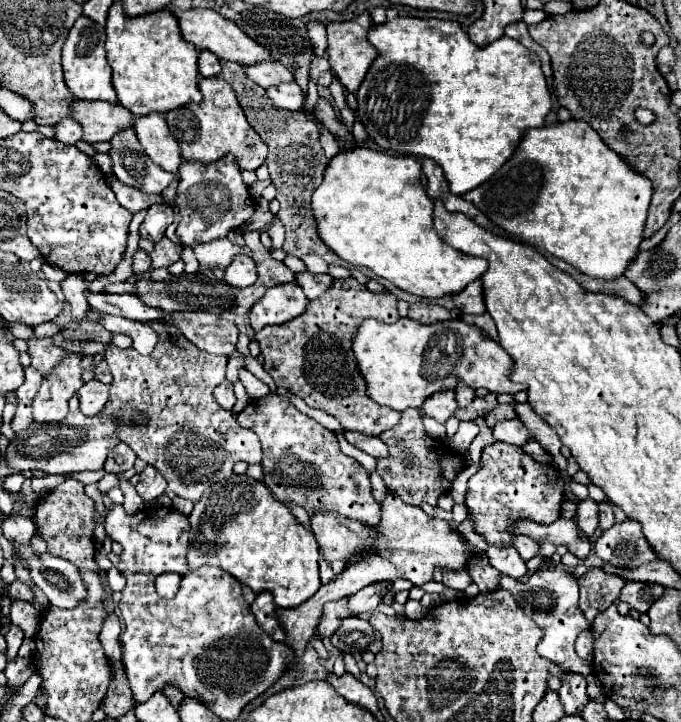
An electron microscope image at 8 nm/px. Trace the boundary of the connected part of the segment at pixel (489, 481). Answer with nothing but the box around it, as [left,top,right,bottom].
[466,442,564,548]

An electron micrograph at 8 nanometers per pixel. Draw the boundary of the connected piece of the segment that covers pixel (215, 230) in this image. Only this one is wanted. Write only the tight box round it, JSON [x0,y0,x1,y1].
[176,154,254,246]

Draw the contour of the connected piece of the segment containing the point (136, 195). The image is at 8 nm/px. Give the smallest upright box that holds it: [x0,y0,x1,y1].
[108,174,166,214]

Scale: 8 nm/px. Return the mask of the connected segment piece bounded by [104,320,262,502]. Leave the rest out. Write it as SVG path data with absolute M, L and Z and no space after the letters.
M152 320L148 324L158 334L158 344L150 356L142 356L134 348L124 350L114 344L106 348L104 360L108 362L114 380L110 384L110 398L104 406L104 414L118 422L114 436L126 442L138 458L154 466L166 478L170 492L180 498L198 502L200 496L208 490L208 486L232 476L232 466L238 460L246 464L262 462L260 440L256 438L256 434L252 434L252 430L240 428L232 412L226 412L216 406L212 392L224 380L228 362L226 356L208 354L192 346L192 342L188 342L184 336L168 332L158 320Z

